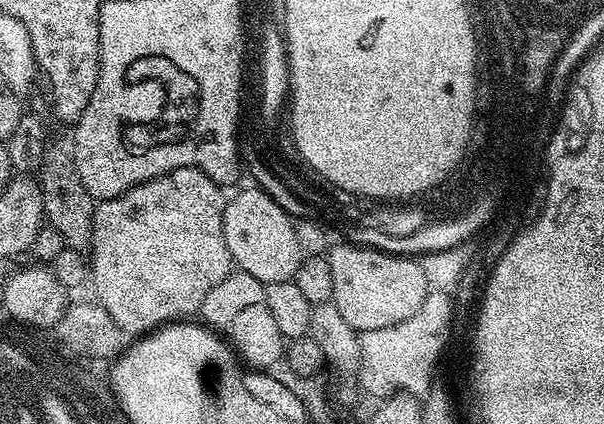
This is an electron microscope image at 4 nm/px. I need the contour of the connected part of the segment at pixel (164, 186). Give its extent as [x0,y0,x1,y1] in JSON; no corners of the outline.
[88,167,232,337]

